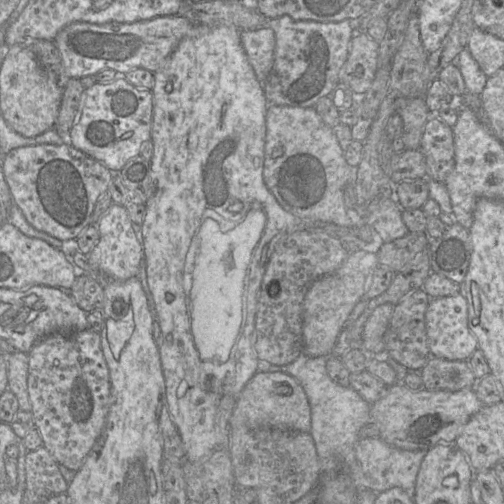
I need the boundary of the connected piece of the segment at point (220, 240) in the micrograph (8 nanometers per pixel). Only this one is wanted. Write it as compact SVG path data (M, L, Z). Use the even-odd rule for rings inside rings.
M254 204L245 215L244 219L239 221L236 226L228 232L222 232L219 226L219 223L215 221L213 218L205 218L202 220L201 224L198 227L198 236L200 239L200 247L197 254L195 267L193 271L192 277L192 287L189 293L189 304L190 304L190 327L191 333L193 335L194 343L196 349L199 353L200 359L202 361L211 360L215 363L224 363L229 358L231 349L235 343L236 337L241 328L243 319L244 319L244 310L243 310L243 293L244 293L244 279L246 277L247 268L252 258L252 253L257 243L259 242L261 235L263 233L264 227L266 223L266 215L263 209L259 204Z

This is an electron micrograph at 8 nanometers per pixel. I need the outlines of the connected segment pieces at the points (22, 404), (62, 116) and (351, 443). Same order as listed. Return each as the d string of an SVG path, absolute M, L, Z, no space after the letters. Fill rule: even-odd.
M15 351L6 358L8 389L16 396L19 409L32 411L28 393L28 353Z
M69 78L62 91L62 99L54 128L61 135L69 135L70 129L79 119L83 105L85 87L80 79Z
M301 353L293 362L278 366L264 360L258 361L257 372L284 372L294 377L305 391L310 405L311 430L316 452L322 463L322 474L332 471L332 465L339 463L348 474L357 489L367 488L376 493L383 492L393 487L412 491L415 487L416 477L425 456L425 450L402 450L386 443L381 437L360 437L360 430L371 419L370 407L353 388L341 386L334 382L326 371L328 357L310 357Z

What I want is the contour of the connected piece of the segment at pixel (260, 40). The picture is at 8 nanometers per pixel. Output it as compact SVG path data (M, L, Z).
M269 26L240 30L241 44L256 77L264 82L274 62L276 38Z

